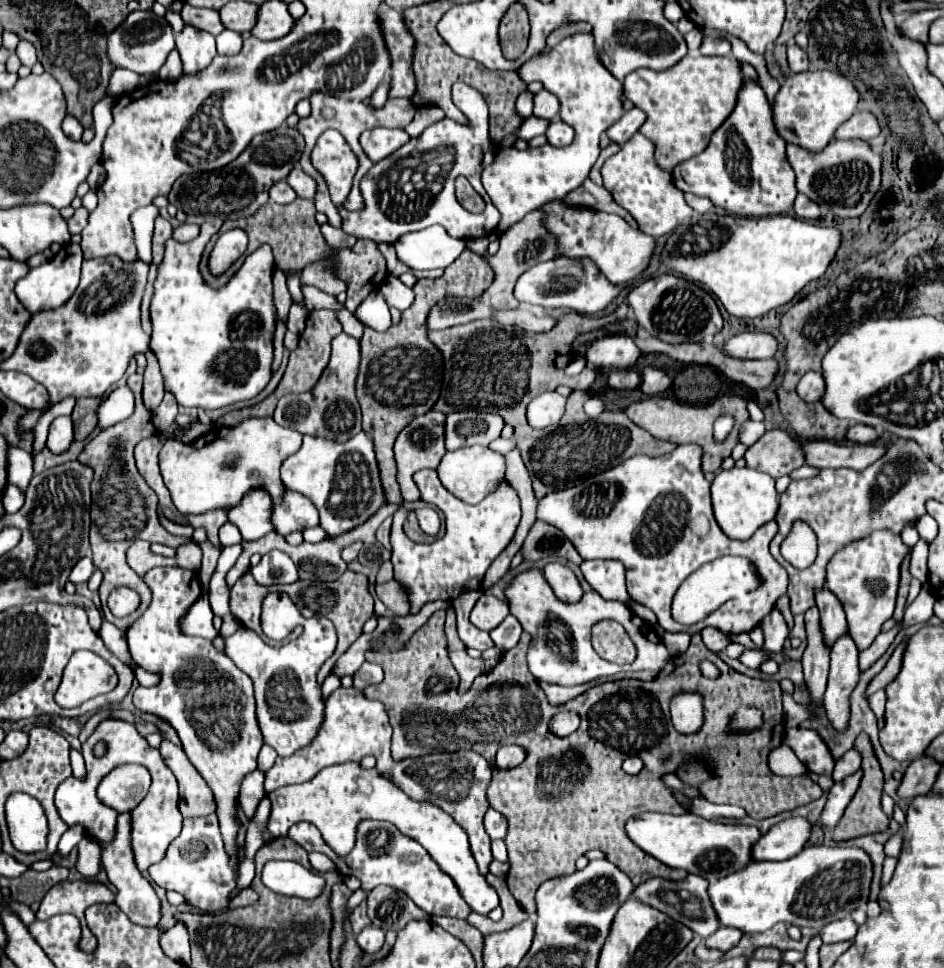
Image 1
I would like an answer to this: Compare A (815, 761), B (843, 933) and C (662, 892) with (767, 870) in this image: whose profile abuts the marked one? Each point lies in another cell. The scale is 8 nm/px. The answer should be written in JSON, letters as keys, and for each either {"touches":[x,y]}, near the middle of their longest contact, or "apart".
{"A":"apart","B":{"touches":[833,921]},"C":{"touches":[712,904]}}

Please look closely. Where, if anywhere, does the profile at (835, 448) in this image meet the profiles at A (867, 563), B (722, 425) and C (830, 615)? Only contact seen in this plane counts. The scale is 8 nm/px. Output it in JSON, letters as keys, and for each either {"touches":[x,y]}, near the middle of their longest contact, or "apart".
{"A":"apart","B":"apart","C":"apart"}

